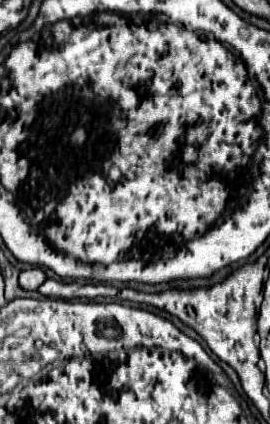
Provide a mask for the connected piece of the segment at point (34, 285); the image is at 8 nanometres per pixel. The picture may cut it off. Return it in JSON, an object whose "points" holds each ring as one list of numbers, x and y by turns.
{"points":[[39,268,23,270,23,272,19,274,19,284,21,284,21,288,25,288,25,290,37,290,45,280,47,280,47,274,45,274,43,270,39,270]]}

